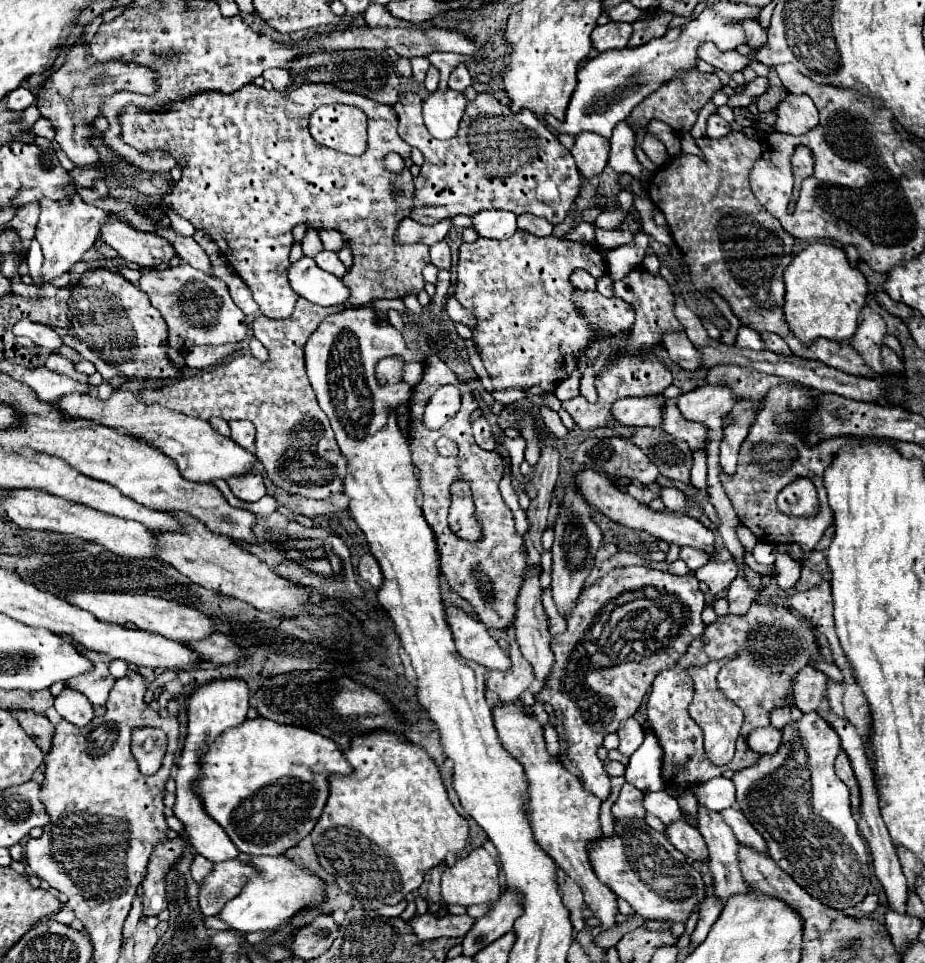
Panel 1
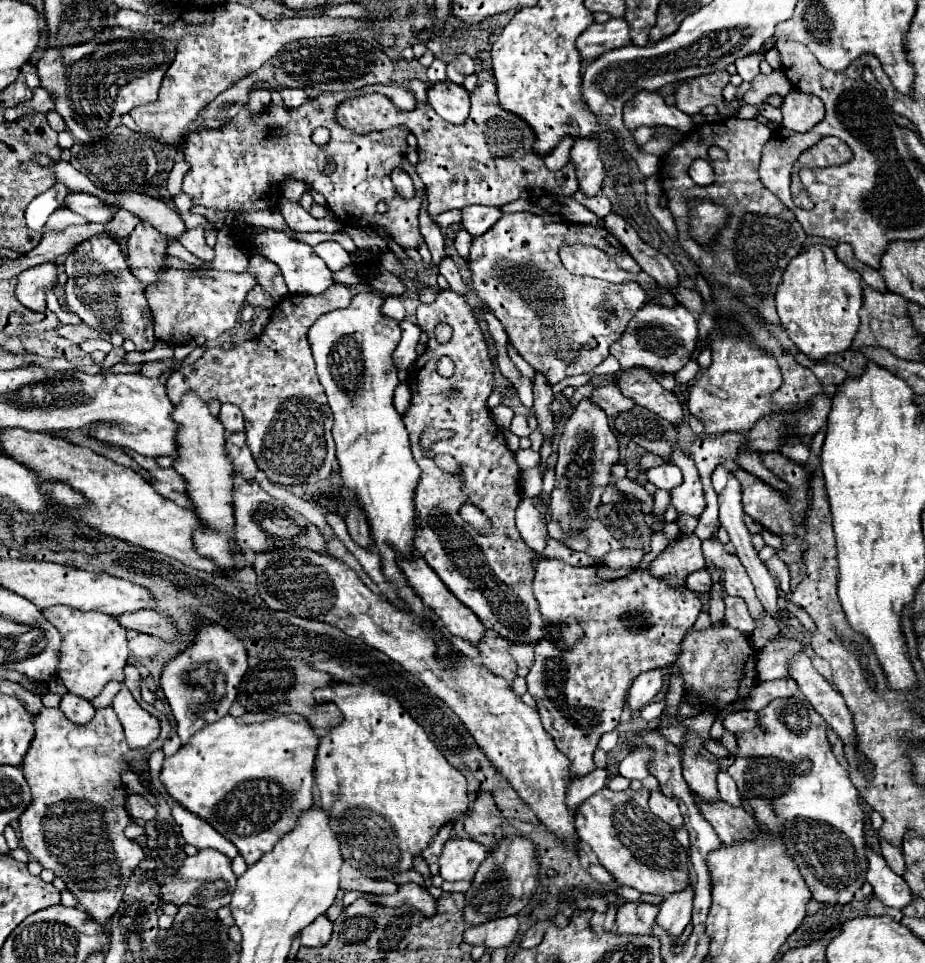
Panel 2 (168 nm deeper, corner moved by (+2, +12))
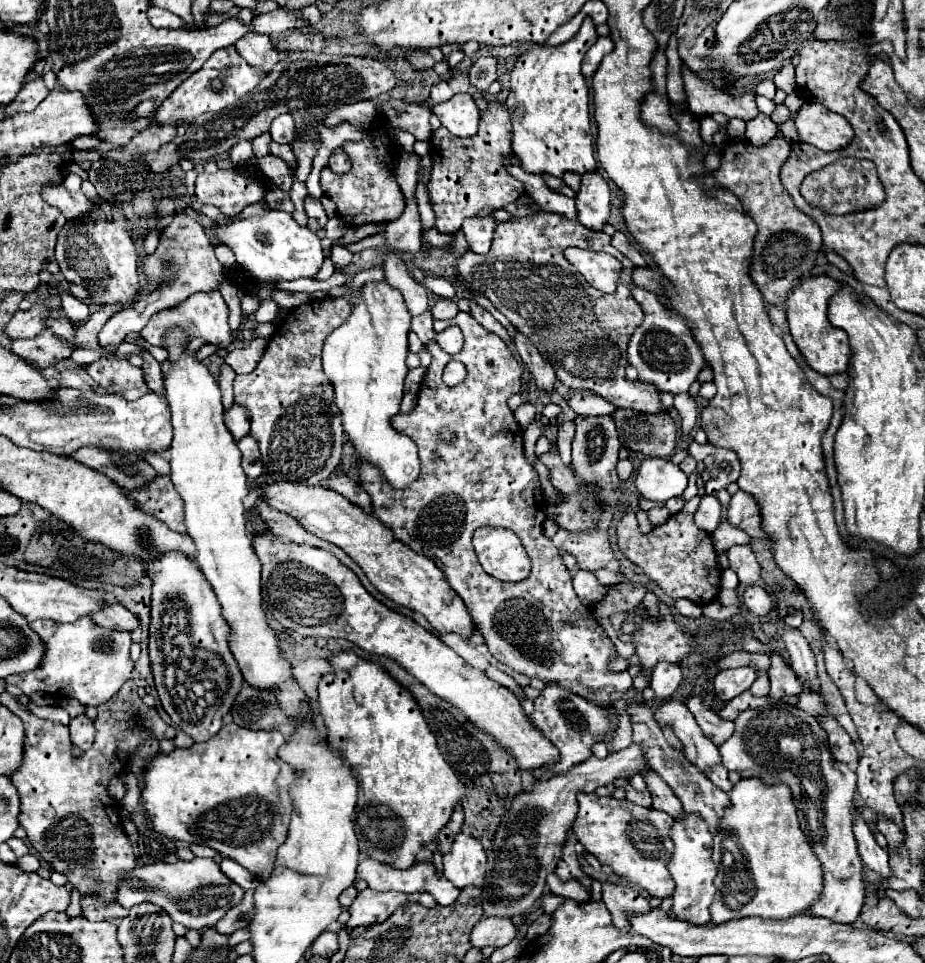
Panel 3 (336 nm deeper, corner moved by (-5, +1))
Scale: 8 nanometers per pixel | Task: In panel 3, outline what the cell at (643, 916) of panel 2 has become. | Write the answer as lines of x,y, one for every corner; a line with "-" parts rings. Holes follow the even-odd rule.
611,882
601,884
601,900
605,902
607,910
611,912
613,924
623,932
631,930
629,922
627,922
627,912
647,912
651,908
647,898
641,896
635,888
619,886
619,884
611,884

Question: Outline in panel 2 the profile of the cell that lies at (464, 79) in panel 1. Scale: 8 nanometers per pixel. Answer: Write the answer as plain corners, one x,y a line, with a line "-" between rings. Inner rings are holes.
466,53
456,55
456,57
448,63
448,67
446,67
448,79
454,81
454,83
458,83
458,85
464,81
466,75
472,75
474,71
476,71
476,69
474,69
474,61
472,61
472,57
466,55

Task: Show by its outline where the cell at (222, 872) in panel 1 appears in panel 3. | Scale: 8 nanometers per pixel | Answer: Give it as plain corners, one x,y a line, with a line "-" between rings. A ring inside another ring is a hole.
193,858
189,862
155,862
145,864
145,878
139,878
135,870
123,872
123,882
119,884
117,902
123,908
131,908
141,902
151,902
163,908
175,922
187,928
205,928
213,926
229,908
237,906
243,900
243,888
239,888
233,880
229,880
217,862
211,858

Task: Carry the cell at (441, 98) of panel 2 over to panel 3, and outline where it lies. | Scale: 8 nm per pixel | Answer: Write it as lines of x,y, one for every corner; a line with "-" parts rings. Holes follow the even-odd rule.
469,94
453,96
447,102
435,104
431,112
441,120
441,124
459,138
469,138
477,134
481,112

